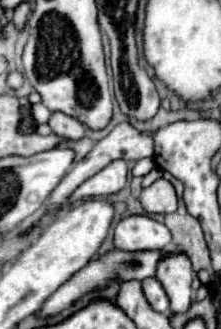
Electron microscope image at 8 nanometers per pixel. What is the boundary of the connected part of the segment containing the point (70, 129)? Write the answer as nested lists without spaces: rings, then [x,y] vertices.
[[[53,113],[49,119],[49,127],[65,141],[81,141],[85,137],[85,125],[65,113]]]

